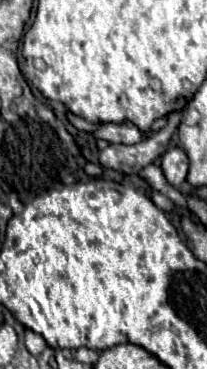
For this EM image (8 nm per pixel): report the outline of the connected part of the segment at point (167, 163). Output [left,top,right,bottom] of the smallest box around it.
[162,147,188,187]

